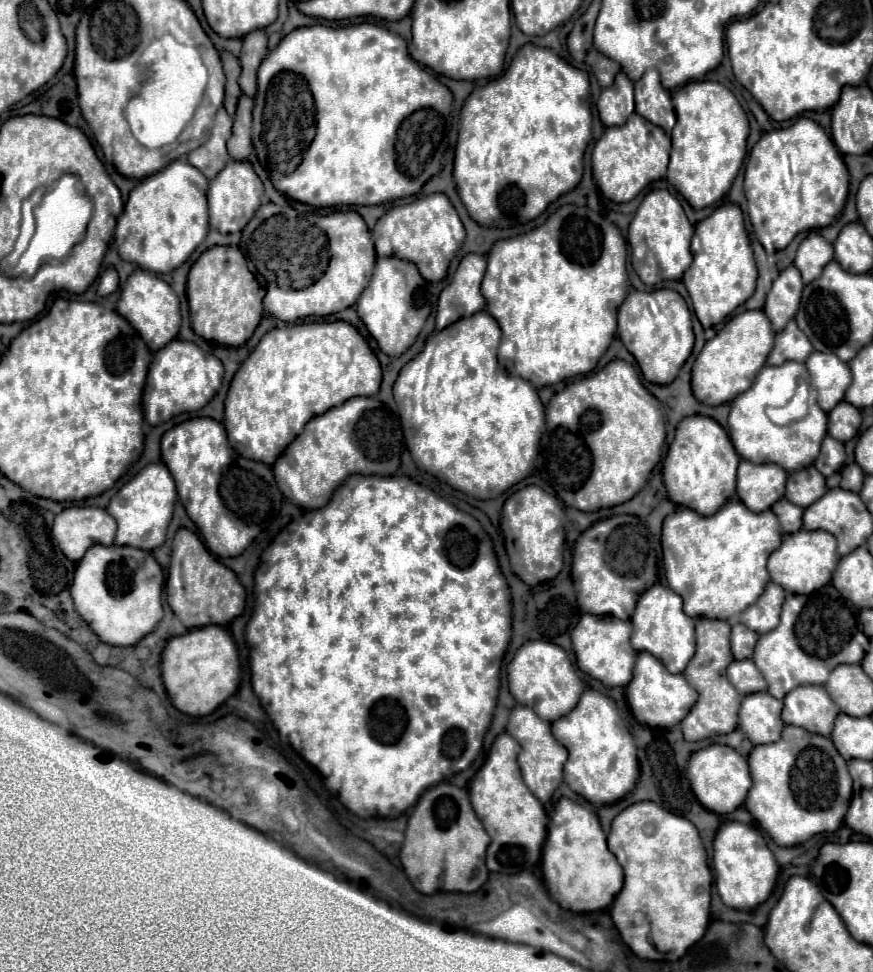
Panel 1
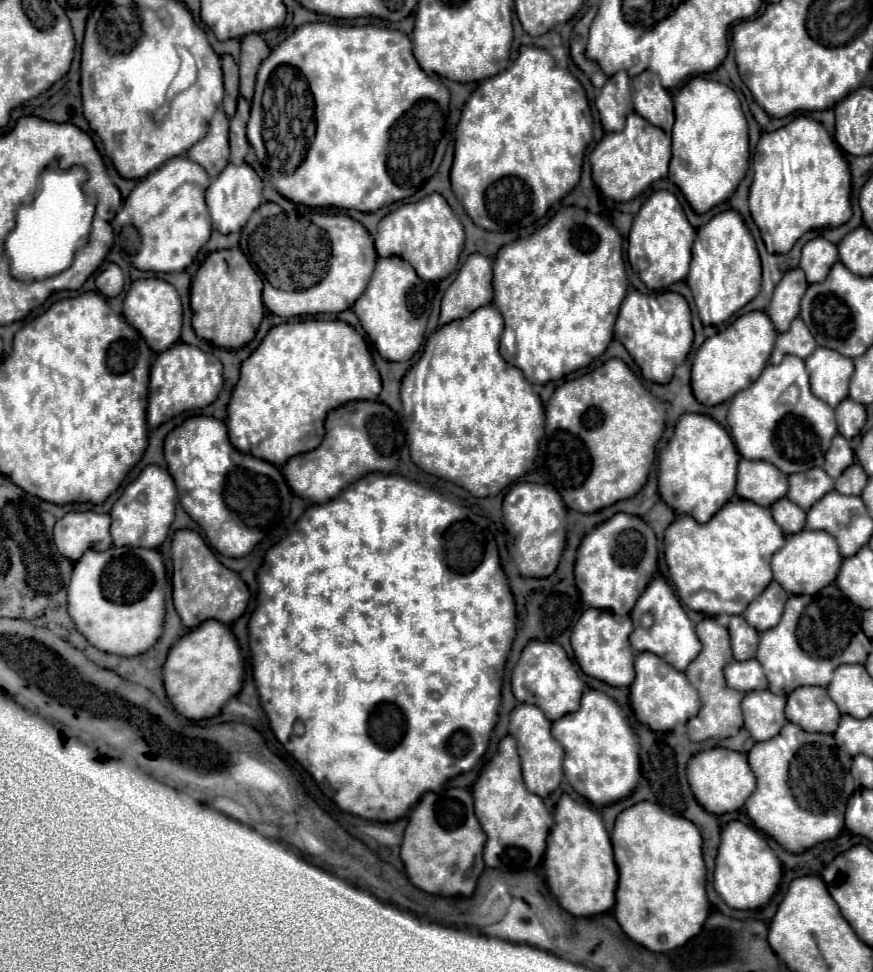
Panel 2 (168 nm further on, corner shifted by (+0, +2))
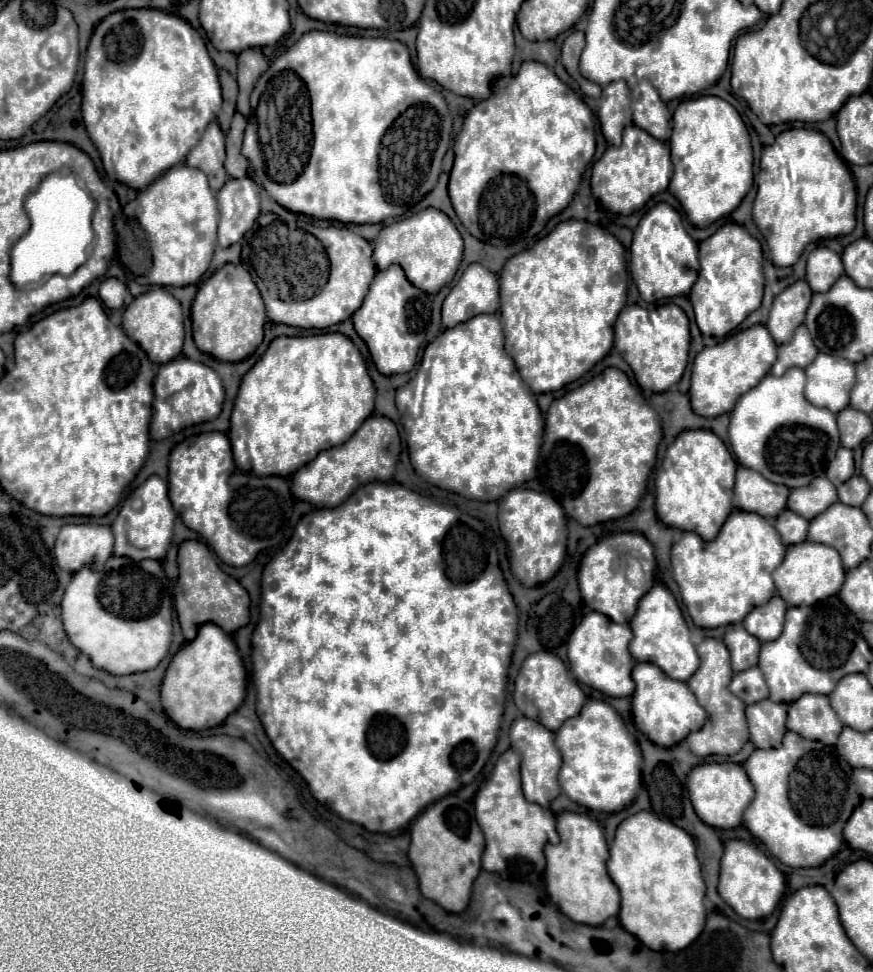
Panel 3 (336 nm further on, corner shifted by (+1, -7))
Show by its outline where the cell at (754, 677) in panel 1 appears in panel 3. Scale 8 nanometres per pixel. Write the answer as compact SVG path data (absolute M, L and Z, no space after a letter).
M759 667L735 673L733 679L731 679L729 691L747 705L763 701L769 695L769 689L765 685L765 679L763 679L763 673L761 673Z

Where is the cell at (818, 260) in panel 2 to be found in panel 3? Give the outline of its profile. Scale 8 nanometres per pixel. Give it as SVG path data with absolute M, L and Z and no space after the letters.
M817 247L809 253L807 257L807 275L805 279L809 281L809 287L815 293L825 293L837 277L843 275L843 265L841 257L827 249L827 247Z

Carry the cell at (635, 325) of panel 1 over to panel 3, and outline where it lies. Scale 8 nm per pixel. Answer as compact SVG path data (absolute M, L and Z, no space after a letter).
M627 305L619 313L615 323L615 349L633 369L641 389L663 393L679 383L687 365L689 351L687 315L677 305L659 305L653 311L639 305Z

